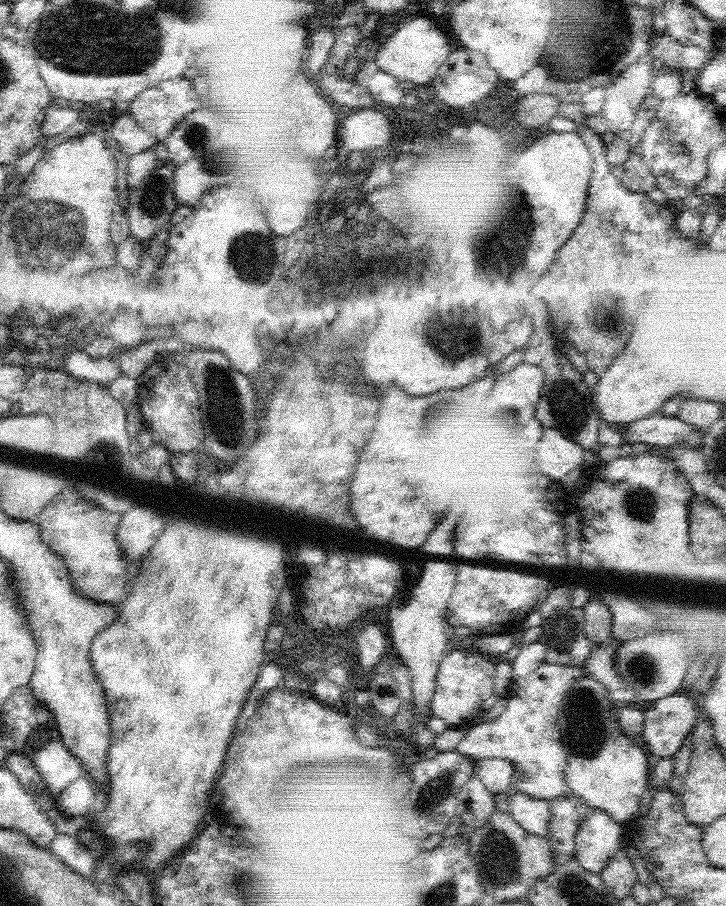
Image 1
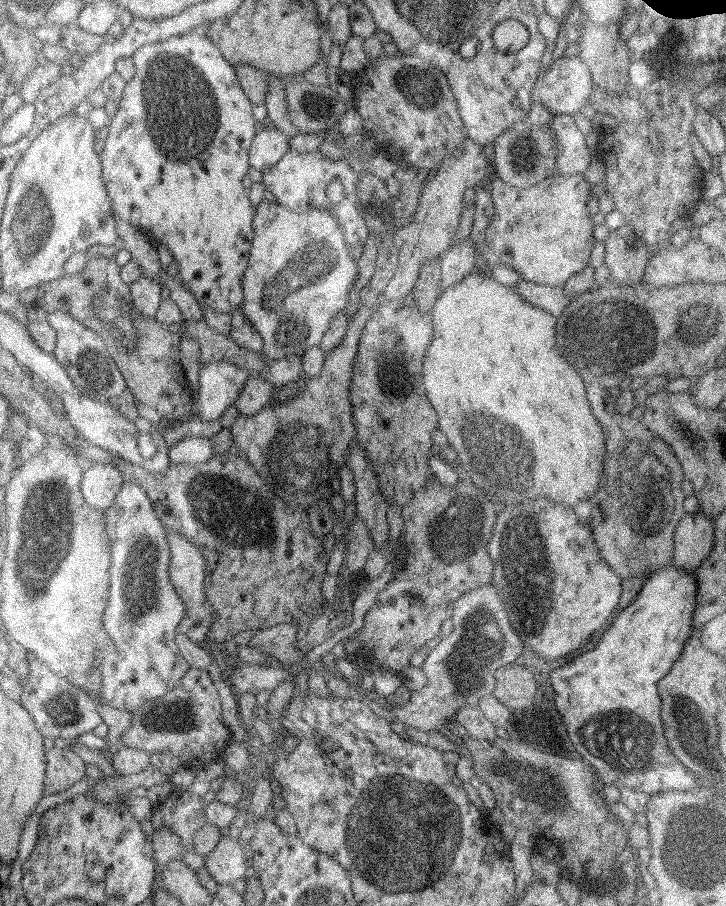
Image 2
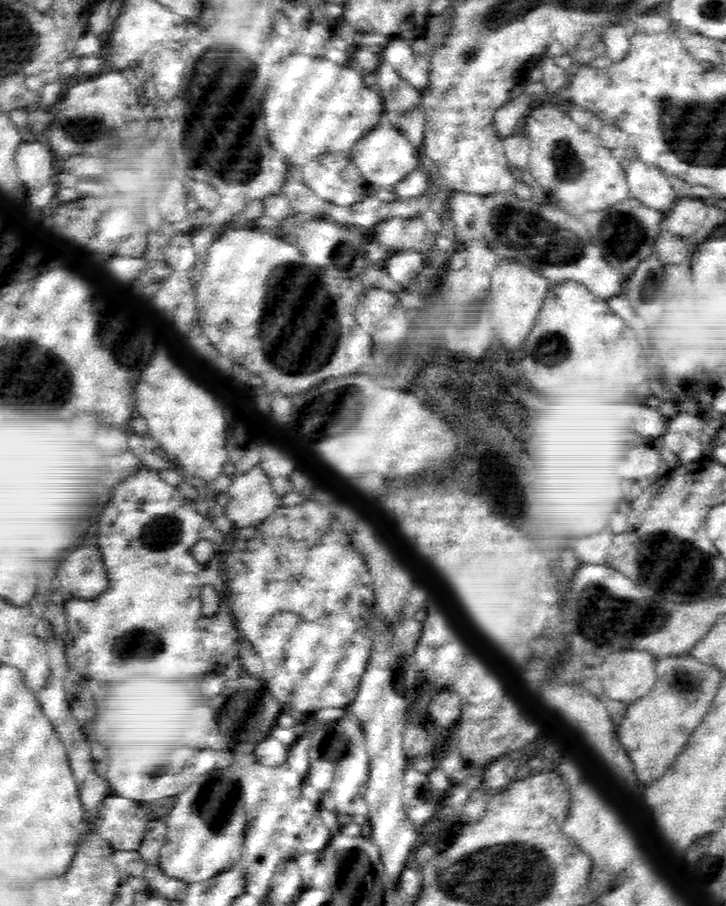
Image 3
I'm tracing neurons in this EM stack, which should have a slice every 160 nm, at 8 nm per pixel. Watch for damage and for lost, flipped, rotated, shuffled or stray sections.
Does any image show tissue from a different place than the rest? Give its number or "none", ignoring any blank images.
2

